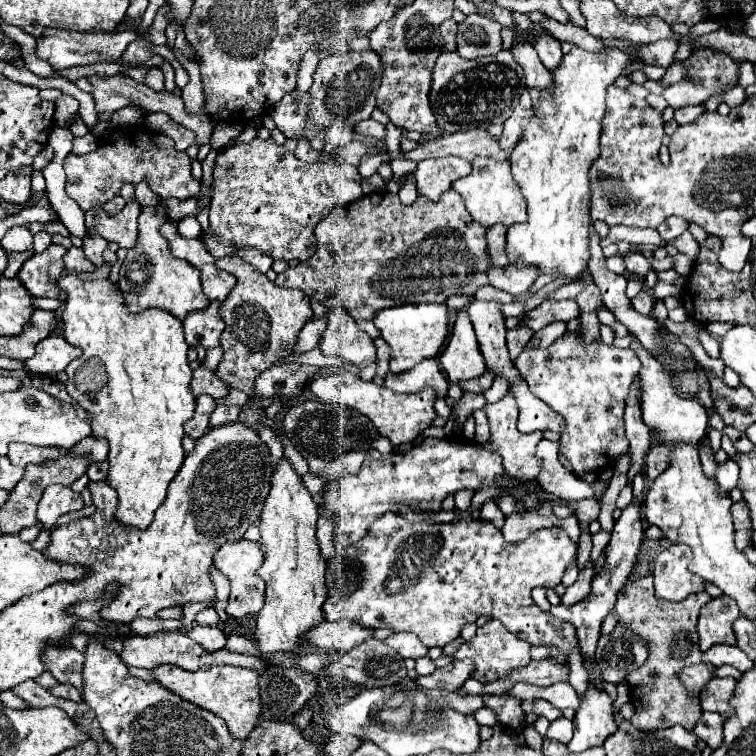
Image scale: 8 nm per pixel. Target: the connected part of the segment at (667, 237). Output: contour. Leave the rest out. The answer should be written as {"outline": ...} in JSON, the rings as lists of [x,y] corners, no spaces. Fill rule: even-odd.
{"outline":[[[679,216],[667,218],[667,222],[665,224],[659,224],[659,228],[657,228],[657,232],[661,234],[661,238],[665,242],[671,242],[673,238],[681,236],[685,230],[687,230],[687,222],[683,218],[679,218]]]}

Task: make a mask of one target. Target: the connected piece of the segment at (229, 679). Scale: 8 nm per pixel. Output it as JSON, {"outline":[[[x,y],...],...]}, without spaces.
{"outline":[[[161,664],[153,668],[153,678],[163,688],[171,690],[183,700],[223,718],[235,740],[245,740],[249,732],[259,724],[259,692],[255,692],[255,684],[259,680],[257,680],[257,672],[253,670],[237,668],[237,666],[207,666],[195,672],[187,672],[179,666]]]}

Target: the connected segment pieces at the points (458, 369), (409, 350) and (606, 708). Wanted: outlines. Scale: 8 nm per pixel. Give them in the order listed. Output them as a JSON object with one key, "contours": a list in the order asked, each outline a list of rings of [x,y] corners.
{"contours":[[[[465,310],[457,312],[451,340],[449,340],[447,348],[443,350],[443,354],[439,356],[439,362],[451,382],[483,376],[483,372],[485,372],[483,356],[479,352],[475,332],[473,332],[473,326],[471,326]]],[[[405,304],[395,308],[385,308],[383,312],[375,314],[375,326],[381,330],[381,336],[391,346],[391,372],[405,372],[407,368],[413,368],[419,360],[435,358],[445,344],[445,338],[449,334],[449,316],[445,304]]],[[[589,680],[585,694],[579,696],[581,706],[575,710],[573,740],[567,744],[571,752],[581,752],[587,748],[601,746],[611,732],[615,732],[617,724],[613,718],[611,696],[605,690],[599,690],[593,680]]]]}

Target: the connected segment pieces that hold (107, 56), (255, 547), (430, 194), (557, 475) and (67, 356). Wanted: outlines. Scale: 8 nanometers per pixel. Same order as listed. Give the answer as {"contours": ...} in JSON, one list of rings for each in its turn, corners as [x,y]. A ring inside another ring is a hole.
{"contours":[[[[119,30],[113,34],[101,32],[51,32],[51,36],[43,36],[37,40],[37,56],[47,60],[55,70],[71,68],[71,66],[87,66],[95,62],[123,62],[123,52],[137,38],[133,30]]],[[[249,540],[227,542],[215,552],[213,564],[223,576],[229,578],[229,584],[231,584],[231,594],[229,594],[225,612],[231,618],[257,614],[263,608],[263,598],[265,598],[265,582],[257,576],[257,570],[263,564],[263,552],[259,552],[259,542],[249,542]]],[[[455,156],[423,160],[413,170],[413,176],[417,180],[417,192],[433,202],[437,202],[439,196],[447,192],[455,180],[465,178],[467,174],[471,174],[471,164]]],[[[541,440],[537,446],[537,458],[541,460],[541,472],[537,474],[535,482],[555,494],[565,502],[579,502],[585,498],[593,498],[593,488],[589,482],[577,478],[573,472],[561,466],[557,456],[557,442]]],[[[55,334],[37,344],[35,356],[23,362],[23,370],[27,374],[41,374],[41,376],[59,374],[77,356],[79,356],[79,348],[71,348],[71,344],[67,344],[67,340],[61,334]]]]}

